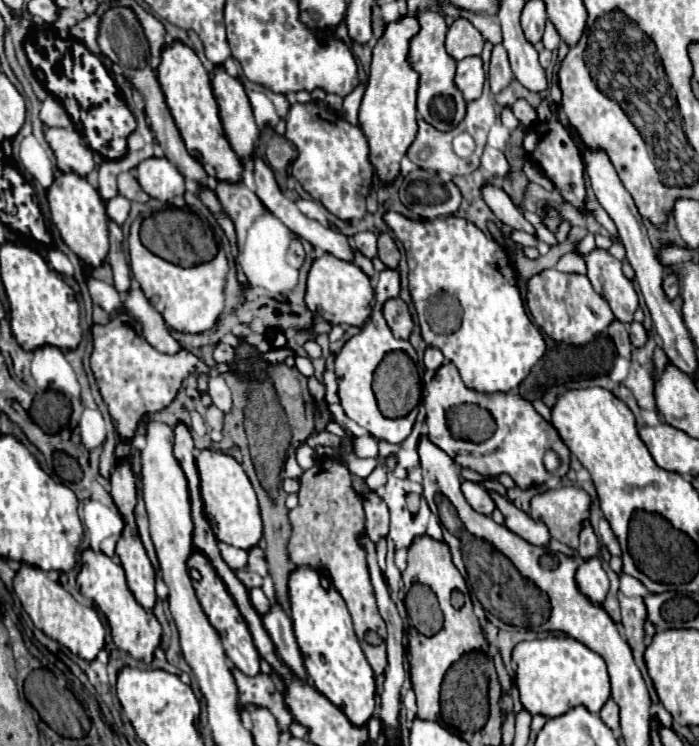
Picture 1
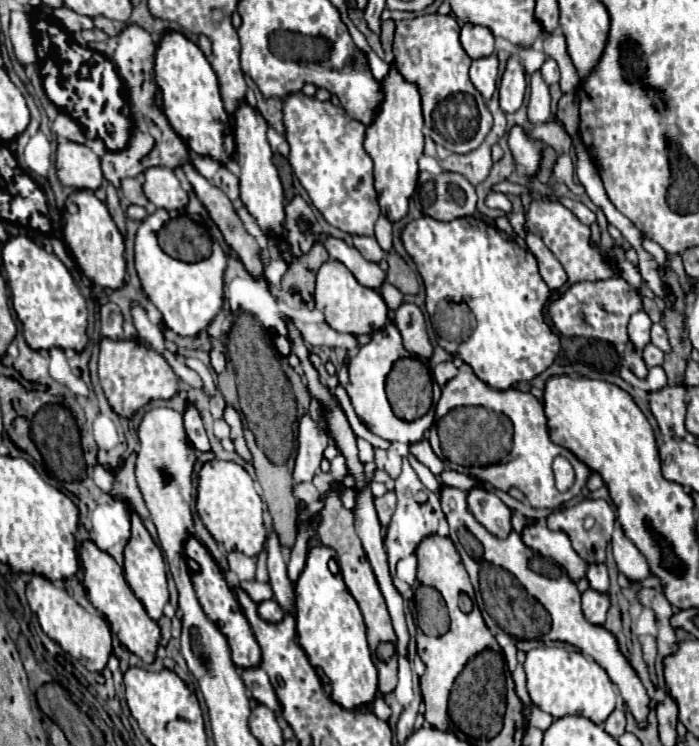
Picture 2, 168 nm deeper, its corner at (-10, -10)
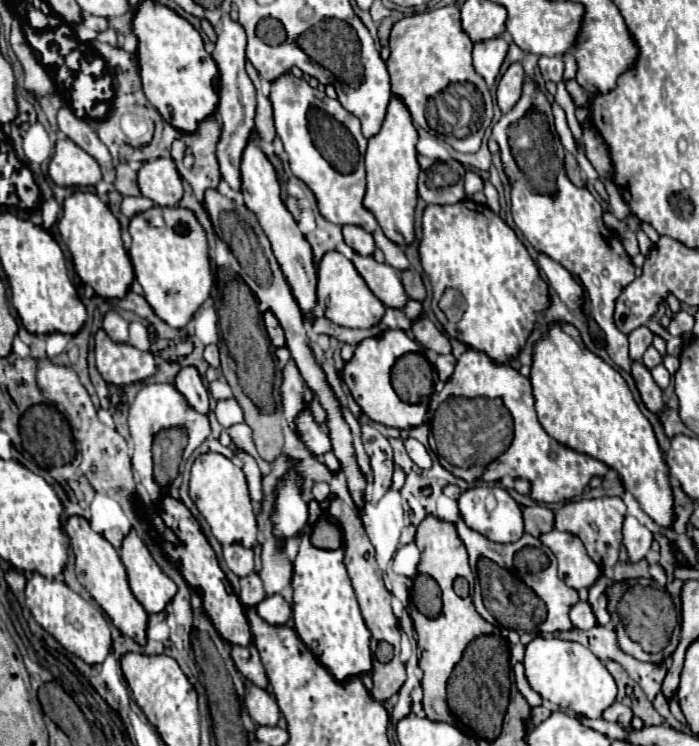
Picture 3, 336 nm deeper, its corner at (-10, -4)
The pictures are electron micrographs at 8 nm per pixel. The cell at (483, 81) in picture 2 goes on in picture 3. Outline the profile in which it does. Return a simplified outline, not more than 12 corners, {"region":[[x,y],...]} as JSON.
{"region":[[502,37],[474,43],[474,69],[490,87],[506,59]]}

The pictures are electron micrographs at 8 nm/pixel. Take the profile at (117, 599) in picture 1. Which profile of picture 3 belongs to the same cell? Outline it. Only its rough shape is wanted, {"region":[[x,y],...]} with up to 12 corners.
{"region":[[84,517],[64,531],[78,581],[112,623],[146,643],[148,613],[116,549]]}

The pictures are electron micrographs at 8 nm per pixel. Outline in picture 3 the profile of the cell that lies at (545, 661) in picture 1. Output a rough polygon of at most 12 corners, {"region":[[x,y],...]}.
{"region":[[534,637],[528,683],[574,715],[602,717],[616,683],[580,643]]}

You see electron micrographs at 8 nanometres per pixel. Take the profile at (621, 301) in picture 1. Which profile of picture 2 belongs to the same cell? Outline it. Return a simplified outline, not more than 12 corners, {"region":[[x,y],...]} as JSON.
{"region":[[646,311],[630,317],[628,335],[638,353],[650,343]]}

